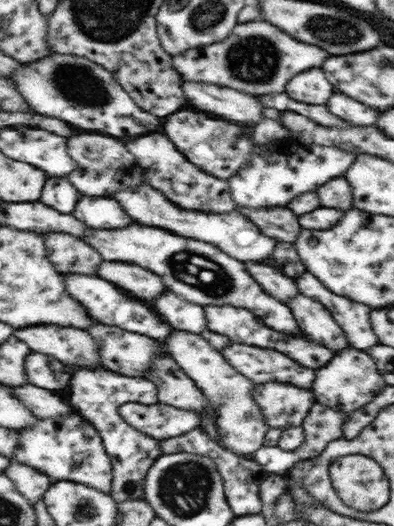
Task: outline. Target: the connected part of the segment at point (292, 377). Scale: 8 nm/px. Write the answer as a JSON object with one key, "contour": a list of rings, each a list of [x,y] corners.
{"contour":[[[206,329],[200,333],[215,349],[223,349],[223,355],[226,360],[230,362],[236,370],[241,371],[242,375],[253,379],[253,383],[257,385],[265,384],[275,381],[276,383],[291,383],[291,385],[297,385],[297,387],[305,387],[305,389],[311,389],[313,381],[315,381],[315,371],[313,369],[307,369],[307,367],[301,367],[297,361],[289,359],[287,355],[283,353],[277,353],[277,351],[271,351],[271,349],[259,349],[259,347],[249,347],[249,345],[241,345],[241,343],[235,343],[231,341],[225,335],[217,335],[217,333]]]}

